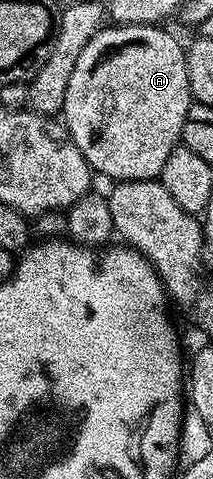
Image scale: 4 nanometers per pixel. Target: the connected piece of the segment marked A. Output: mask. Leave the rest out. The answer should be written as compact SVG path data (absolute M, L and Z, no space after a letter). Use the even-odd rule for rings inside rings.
M106 25L83 48L63 100L63 125L83 152L89 169L117 182L148 182L161 173L167 156L181 142L183 124L191 105L185 50L160 25Z

